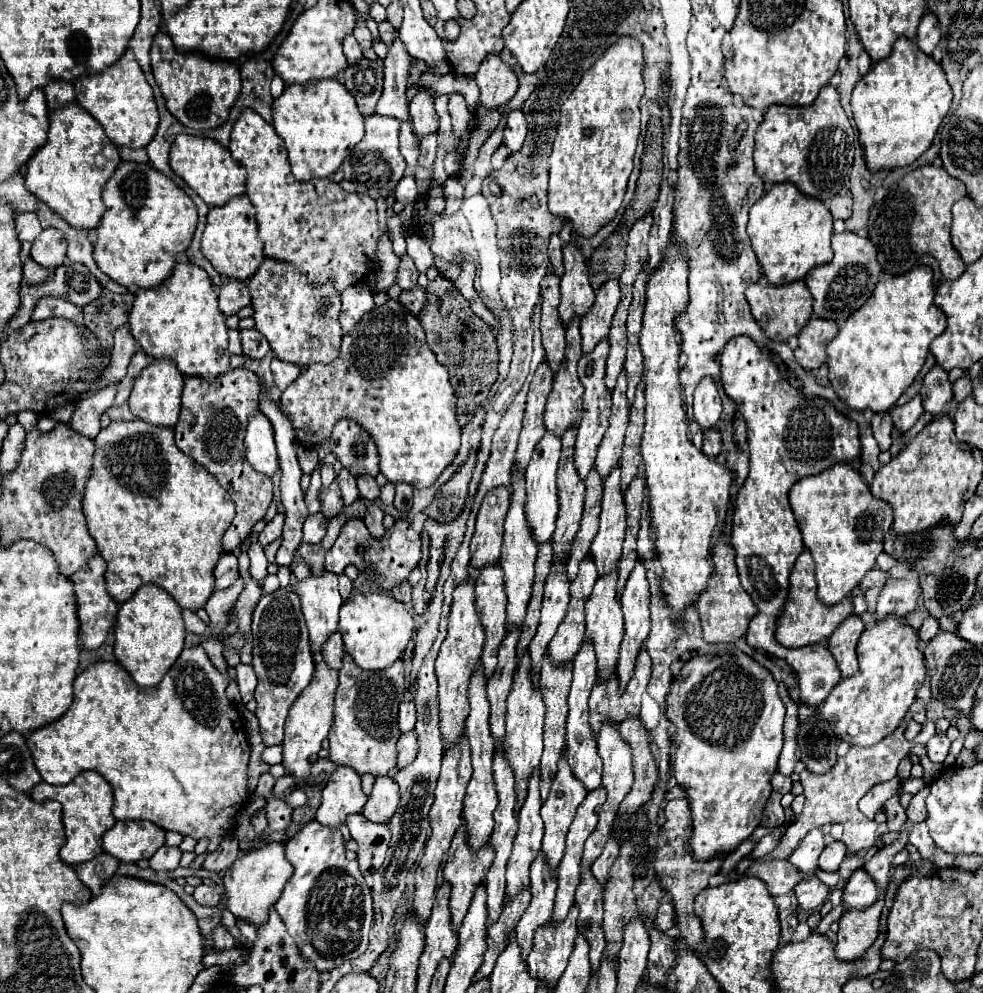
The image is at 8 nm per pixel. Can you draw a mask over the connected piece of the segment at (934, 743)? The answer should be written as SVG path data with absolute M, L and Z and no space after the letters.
M935 735L927 741L927 757L933 761L933 763L943 763L947 753L949 753L949 745L951 741L945 737L945 735Z

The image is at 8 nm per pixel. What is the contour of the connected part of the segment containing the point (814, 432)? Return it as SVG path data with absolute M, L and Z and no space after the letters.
M733 337L727 341L727 345L721 351L721 385L725 389L725 395L737 403L739 411L743 407L743 419L747 423L747 443L749 443L749 475L735 495L735 513L733 513L733 533L731 533L731 545L735 549L735 563L739 569L741 585L751 595L753 603L759 607L759 613L751 619L745 641L755 647L763 649L777 659L785 659L793 671L799 677L799 691L801 701L811 707L819 707L831 689L839 683L841 673L839 667L831 655L831 651L823 645L807 645L799 649L789 649L777 643L775 639L775 621L779 617L779 611L785 605L787 589L789 589L789 573L795 565L795 559L803 551L801 531L797 527L797 521L789 507L789 489L807 475L819 475L825 469L829 469L835 463L851 463L861 455L861 441L859 441L859 429L855 421L843 417L835 411L835 407L821 399L821 397L807 397L799 389L791 387L789 381L785 381L779 375L777 365L759 351L759 347L749 337Z

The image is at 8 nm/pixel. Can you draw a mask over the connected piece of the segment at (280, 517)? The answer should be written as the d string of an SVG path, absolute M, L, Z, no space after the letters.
M277 513L277 515L265 525L265 529L259 533L259 539L257 539L257 541L259 541L261 545L267 545L267 543L275 541L277 537L281 537L283 521L285 521L285 515L283 515L283 513Z

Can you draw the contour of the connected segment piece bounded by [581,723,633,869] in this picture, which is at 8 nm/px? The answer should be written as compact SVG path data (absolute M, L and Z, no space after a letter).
M603 723L601 731L599 731L599 739L597 739L597 749L599 749L599 757L603 761L603 781L601 785L605 787L607 791L607 801L603 803L601 811L599 811L599 823L597 823L597 829L595 833L585 841L585 851L583 851L583 865L581 869L587 869L595 863L595 859L601 855L605 843L607 843L607 837L613 829L613 821L617 817L617 809L621 805L621 801L625 799L625 795L629 793L631 785L633 785L633 769L631 769L631 749L629 745L621 739L619 731L617 731L617 725L613 723Z

